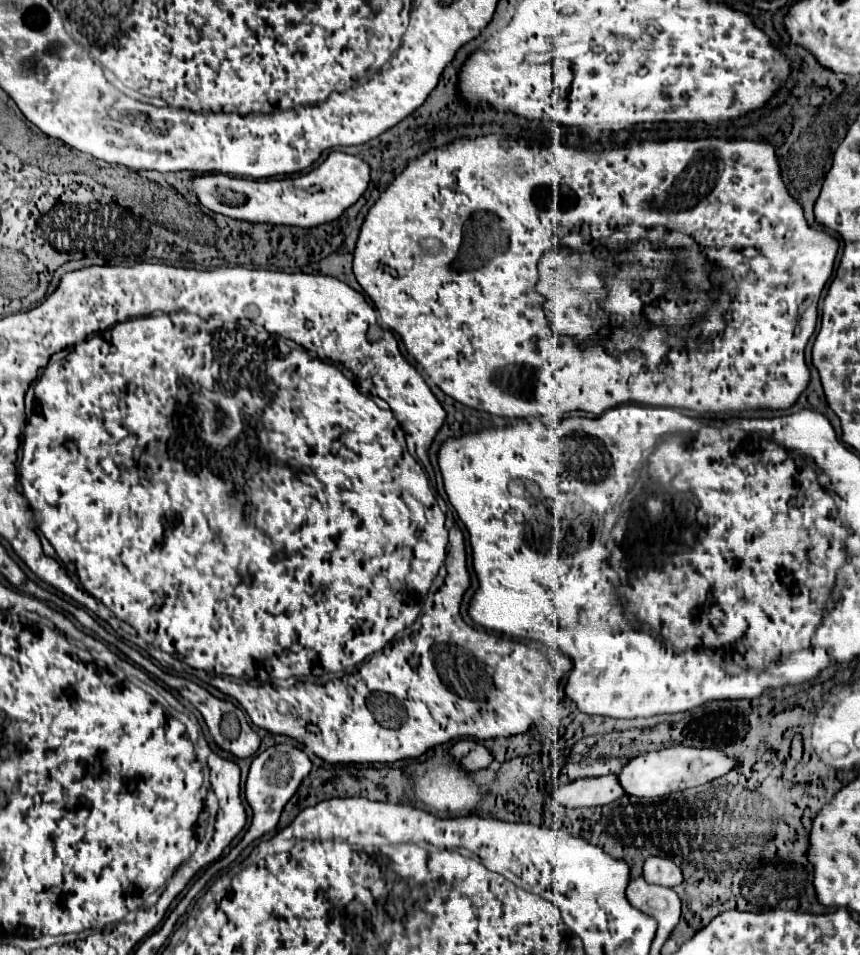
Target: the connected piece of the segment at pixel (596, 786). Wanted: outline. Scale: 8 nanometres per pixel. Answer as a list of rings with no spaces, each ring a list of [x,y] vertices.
[[[616,775],[584,777],[558,787],[552,793],[552,797],[568,809],[598,807],[624,797],[624,787],[620,787],[620,781],[616,779]]]

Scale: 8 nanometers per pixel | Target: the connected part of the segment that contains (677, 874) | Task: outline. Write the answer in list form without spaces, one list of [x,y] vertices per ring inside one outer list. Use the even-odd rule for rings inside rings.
[[[648,857],[644,861],[644,879],[654,885],[676,887],[684,881],[680,867],[666,857]]]

